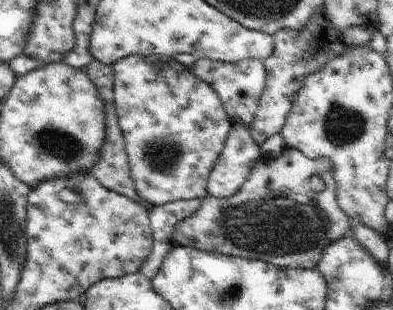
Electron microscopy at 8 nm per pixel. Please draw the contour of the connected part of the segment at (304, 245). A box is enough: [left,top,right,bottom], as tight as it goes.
[172,148,358,269]

